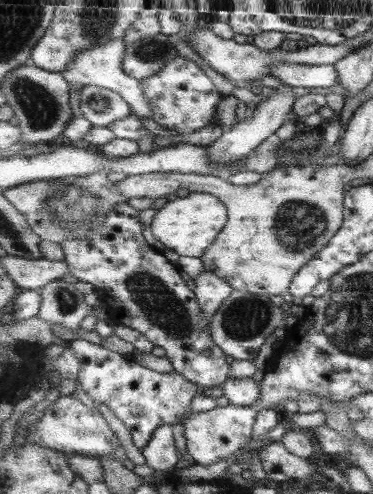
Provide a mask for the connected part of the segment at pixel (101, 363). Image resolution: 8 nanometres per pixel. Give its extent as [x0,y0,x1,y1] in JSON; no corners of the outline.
[70,339,200,448]

